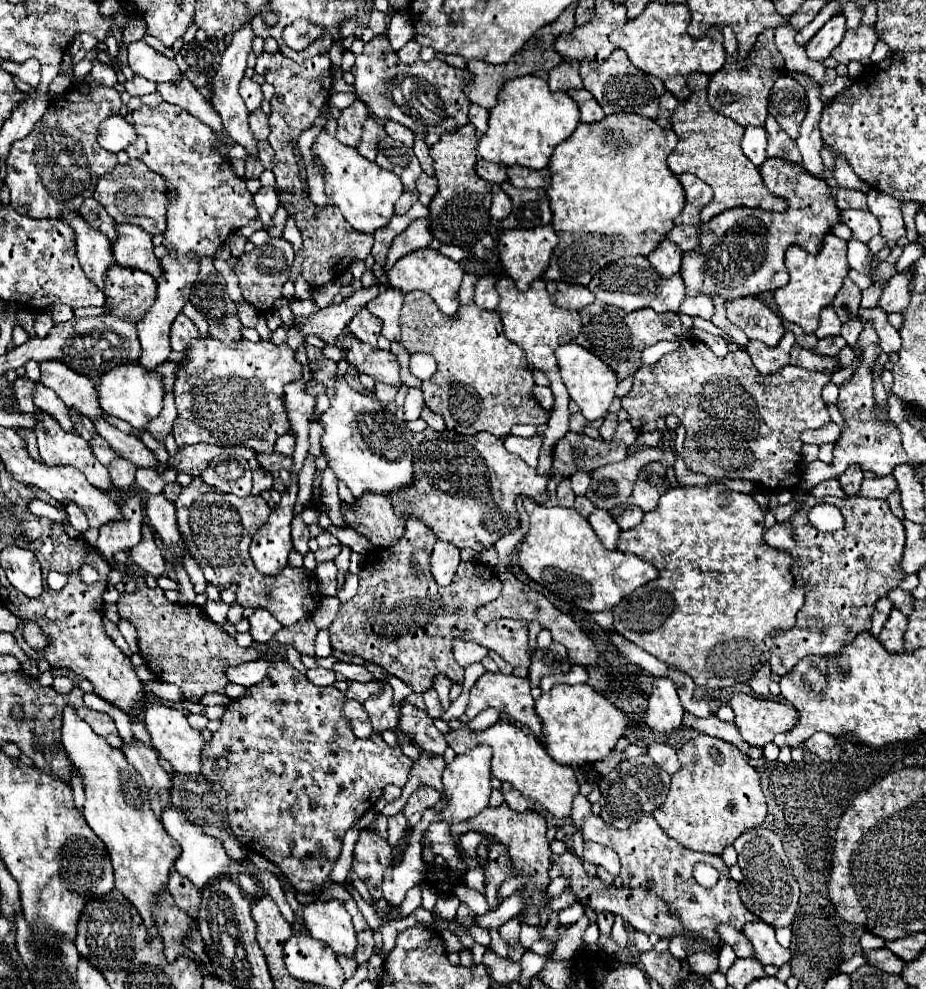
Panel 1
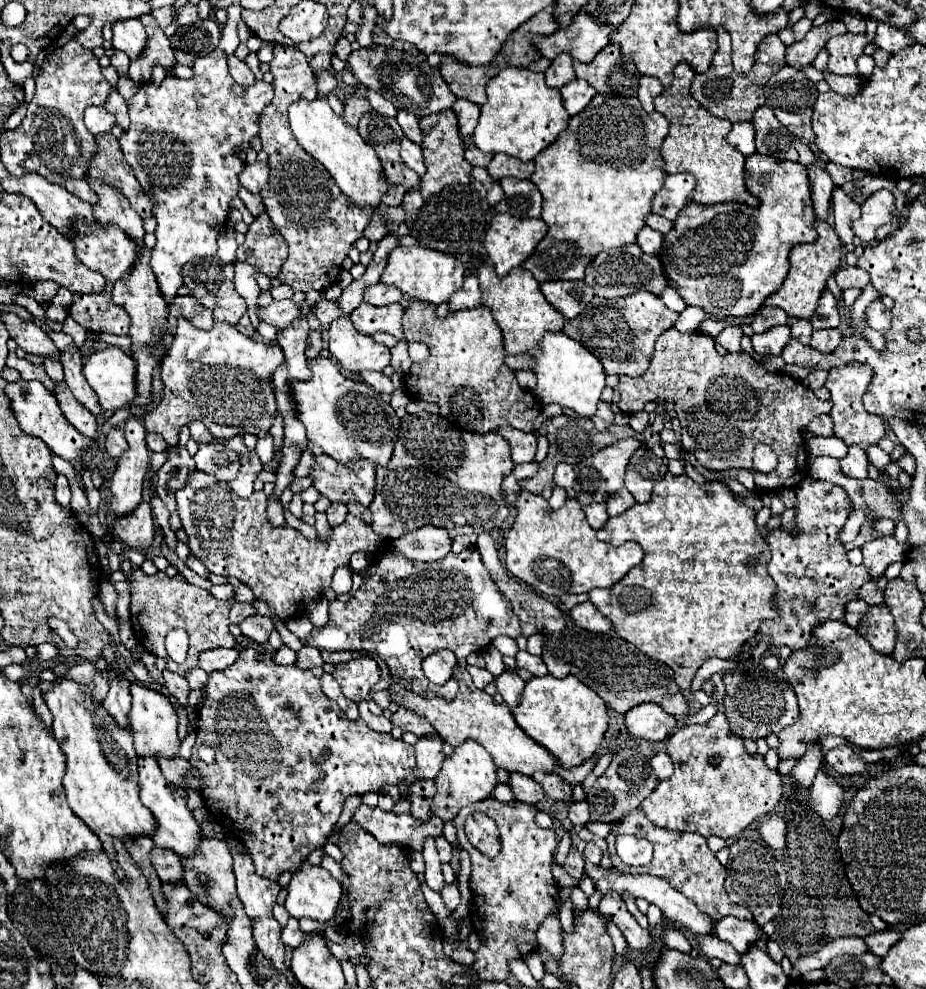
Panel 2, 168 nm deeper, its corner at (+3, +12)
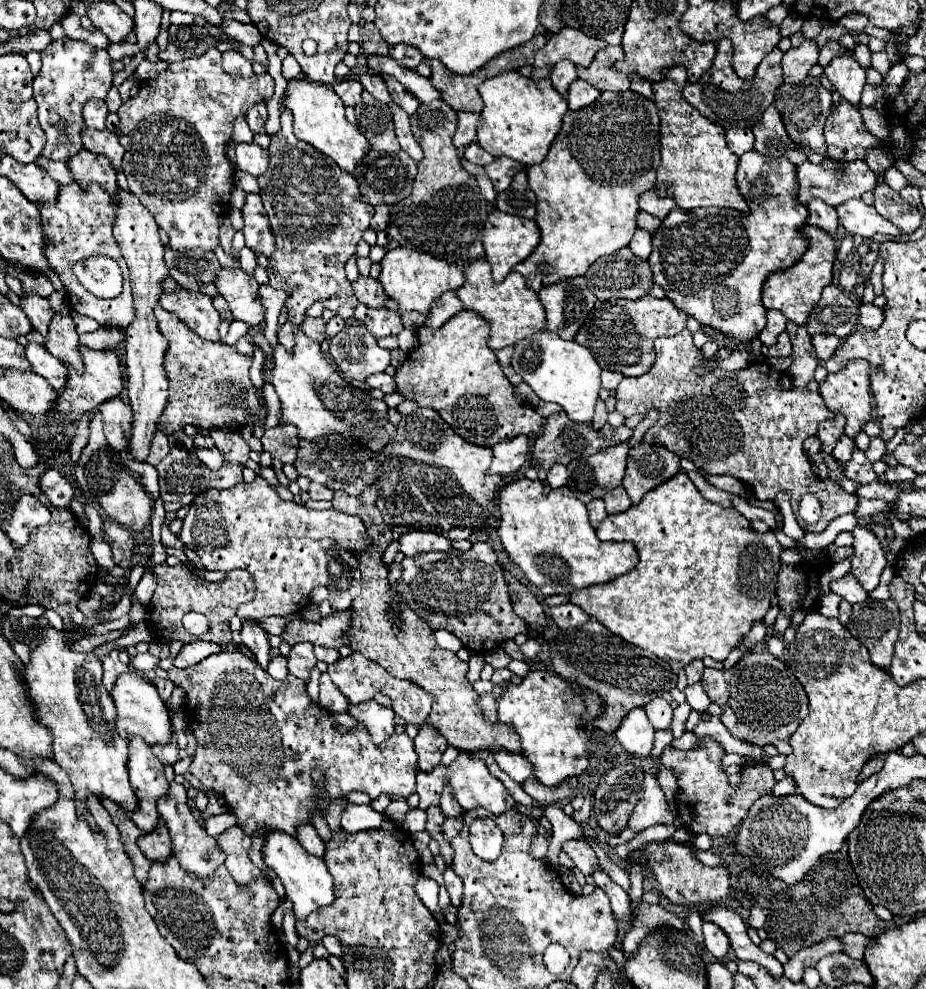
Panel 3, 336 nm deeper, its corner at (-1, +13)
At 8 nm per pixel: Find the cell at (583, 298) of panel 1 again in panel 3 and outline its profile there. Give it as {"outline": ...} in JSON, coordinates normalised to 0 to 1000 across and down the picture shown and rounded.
{"outline":[[[620,280],[592,288],[581,298],[592,321],[590,335],[598,335],[607,343],[620,343],[622,335],[644,306],[641,296],[633,288],[633,280]]]}

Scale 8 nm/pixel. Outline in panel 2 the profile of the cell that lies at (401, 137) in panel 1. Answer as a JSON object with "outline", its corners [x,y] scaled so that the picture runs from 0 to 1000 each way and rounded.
{"outline":[[[395,91],[395,101],[400,103],[400,107],[408,115],[413,115],[413,117],[428,117],[428,107],[421,101],[417,101],[413,95],[408,95],[404,91]]]}

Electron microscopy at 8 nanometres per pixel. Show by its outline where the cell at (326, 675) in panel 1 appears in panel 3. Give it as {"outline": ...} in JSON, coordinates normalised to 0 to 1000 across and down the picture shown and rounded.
{"outline":[[[322,650],[315,654],[315,660],[311,664],[311,678],[322,685],[333,689],[335,685],[335,676],[341,672],[341,664],[339,664],[339,654],[335,650]]]}

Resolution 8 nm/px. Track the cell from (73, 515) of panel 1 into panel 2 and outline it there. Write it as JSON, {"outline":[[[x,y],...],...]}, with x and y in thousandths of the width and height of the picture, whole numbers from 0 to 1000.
{"outline":[[[63,479],[60,483],[60,489],[58,489],[58,504],[65,512],[76,512],[76,489],[73,489],[73,483]]]}

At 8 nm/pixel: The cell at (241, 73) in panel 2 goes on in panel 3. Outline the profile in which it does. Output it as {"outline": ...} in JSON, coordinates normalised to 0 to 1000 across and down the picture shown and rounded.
{"outline":[[[244,52],[240,56],[240,68],[246,74],[253,74],[253,76],[261,76],[261,78],[272,78],[274,76],[272,64],[268,60],[263,60],[257,52]]]}

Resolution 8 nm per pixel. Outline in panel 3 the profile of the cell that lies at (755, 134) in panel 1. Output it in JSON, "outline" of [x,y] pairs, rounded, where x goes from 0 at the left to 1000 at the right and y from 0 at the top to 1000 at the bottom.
{"outline":[[[786,130],[784,145],[799,159],[801,155],[814,151],[814,137],[810,130]]]}

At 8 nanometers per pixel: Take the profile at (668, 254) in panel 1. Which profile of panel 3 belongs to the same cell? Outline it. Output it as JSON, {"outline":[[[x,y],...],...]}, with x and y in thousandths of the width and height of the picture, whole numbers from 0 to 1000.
{"outline":[[[689,232],[680,244],[680,252],[687,260],[700,262],[700,258],[704,256],[704,236],[700,236],[698,232]]]}

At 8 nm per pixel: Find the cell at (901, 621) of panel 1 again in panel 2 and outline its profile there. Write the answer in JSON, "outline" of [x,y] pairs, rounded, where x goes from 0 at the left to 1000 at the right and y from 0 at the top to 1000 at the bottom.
{"outline":[[[957,611],[940,613],[924,637],[940,649],[946,659],[959,663],[963,661],[968,651],[968,633]]]}

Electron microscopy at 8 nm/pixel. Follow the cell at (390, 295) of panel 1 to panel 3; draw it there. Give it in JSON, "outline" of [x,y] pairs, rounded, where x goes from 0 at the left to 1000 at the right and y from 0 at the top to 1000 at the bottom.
{"outline":[[[387,280],[387,284],[380,286],[380,292],[382,292],[382,298],[387,300],[389,306],[397,308],[397,310],[417,310],[417,306],[421,304],[415,296],[415,290],[410,288],[408,282],[402,282],[402,280]]]}

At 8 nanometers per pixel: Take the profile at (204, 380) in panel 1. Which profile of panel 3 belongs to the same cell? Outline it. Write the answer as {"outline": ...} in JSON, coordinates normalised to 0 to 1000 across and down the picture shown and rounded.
{"outline":[[[168,308],[166,316],[173,335],[184,345],[177,363],[177,371],[184,385],[184,401],[177,420],[171,426],[171,434],[177,440],[197,436],[197,432],[203,428],[216,430],[225,436],[240,432],[255,436],[268,428],[268,420],[272,420],[272,428],[279,428],[281,420],[289,418],[283,399],[270,385],[272,361],[257,357],[253,349],[242,349],[238,345],[229,347],[214,341],[188,316],[177,314],[173,308]]]}

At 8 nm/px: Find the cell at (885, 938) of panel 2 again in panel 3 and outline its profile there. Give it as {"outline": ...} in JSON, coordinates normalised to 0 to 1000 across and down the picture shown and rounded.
{"outline":[[[916,943],[907,949],[911,951],[911,964],[916,964],[918,968],[924,968],[924,970],[931,970],[937,956],[946,953],[944,947],[935,947],[935,945],[929,945],[929,943]]]}

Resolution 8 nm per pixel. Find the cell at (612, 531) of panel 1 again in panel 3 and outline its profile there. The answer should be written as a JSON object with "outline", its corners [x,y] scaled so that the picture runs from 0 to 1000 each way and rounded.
{"outline":[[[644,505],[644,507],[637,507],[635,511],[635,521],[637,521],[637,529],[641,531],[641,533],[646,533],[648,531],[648,527],[652,527],[652,523],[657,521],[654,519],[654,513],[652,513],[652,507],[650,505]]]}

